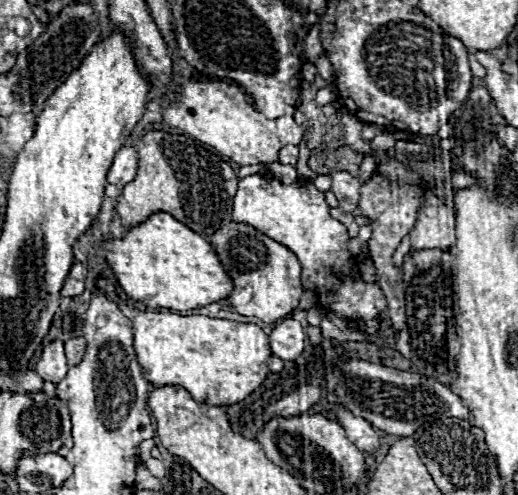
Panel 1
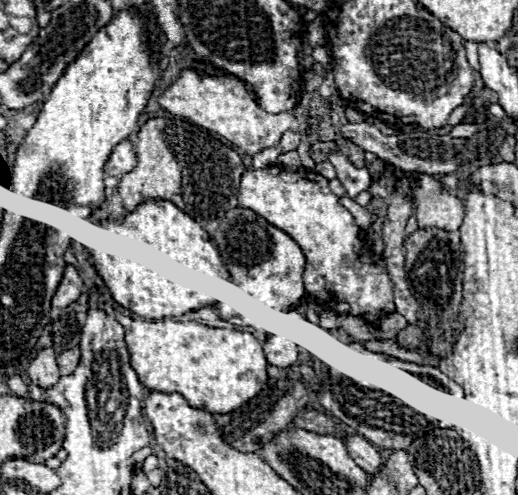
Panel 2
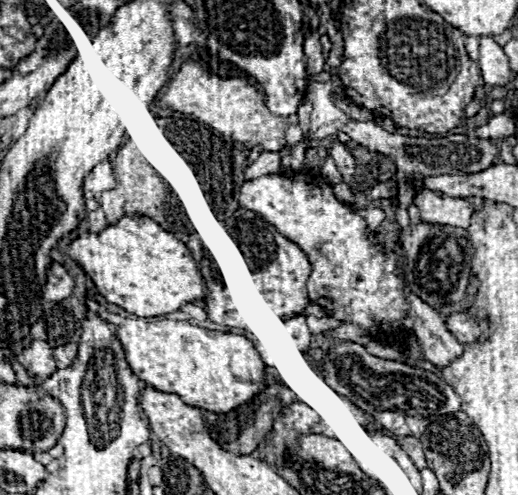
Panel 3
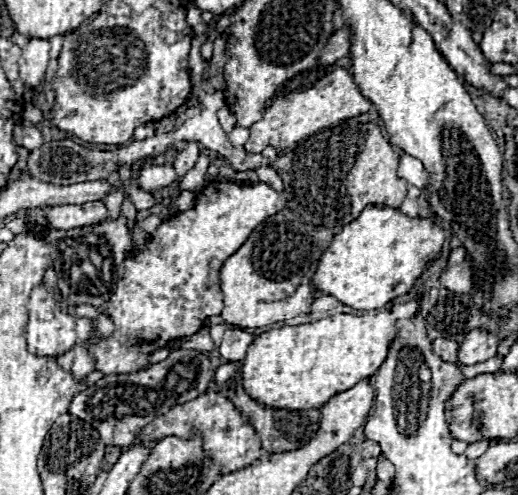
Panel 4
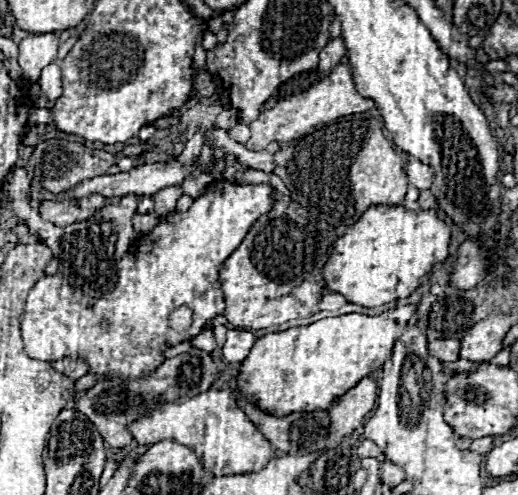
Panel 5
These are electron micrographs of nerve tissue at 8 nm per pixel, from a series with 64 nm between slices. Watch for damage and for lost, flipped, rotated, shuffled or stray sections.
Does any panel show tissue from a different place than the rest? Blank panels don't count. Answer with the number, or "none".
none

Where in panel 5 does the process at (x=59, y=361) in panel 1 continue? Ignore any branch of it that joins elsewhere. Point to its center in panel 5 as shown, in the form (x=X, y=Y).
(x=483, y=342)

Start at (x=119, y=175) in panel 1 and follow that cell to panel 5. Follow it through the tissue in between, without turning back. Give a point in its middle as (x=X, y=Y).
(x=420, y=175)

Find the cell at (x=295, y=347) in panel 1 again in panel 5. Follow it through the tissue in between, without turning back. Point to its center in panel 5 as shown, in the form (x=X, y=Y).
(x=237, y=345)

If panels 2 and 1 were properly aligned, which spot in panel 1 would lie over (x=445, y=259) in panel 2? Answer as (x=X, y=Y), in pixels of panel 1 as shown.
(x=440, y=269)

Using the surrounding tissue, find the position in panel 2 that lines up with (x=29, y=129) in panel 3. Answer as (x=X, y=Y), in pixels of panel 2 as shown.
(x=42, y=115)

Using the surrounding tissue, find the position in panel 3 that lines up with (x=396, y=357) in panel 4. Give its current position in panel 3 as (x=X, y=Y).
(x=114, y=362)

